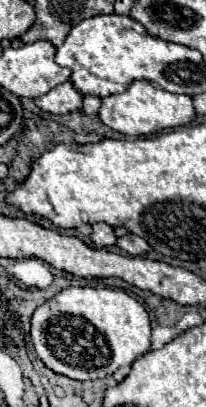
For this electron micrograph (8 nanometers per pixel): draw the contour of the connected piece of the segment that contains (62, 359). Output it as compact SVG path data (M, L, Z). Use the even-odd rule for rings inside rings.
M63 288L41 304L31 318L31 342L37 358L53 372L71 380L97 380L111 376L121 366L151 348L151 322L145 308L113 288Z

